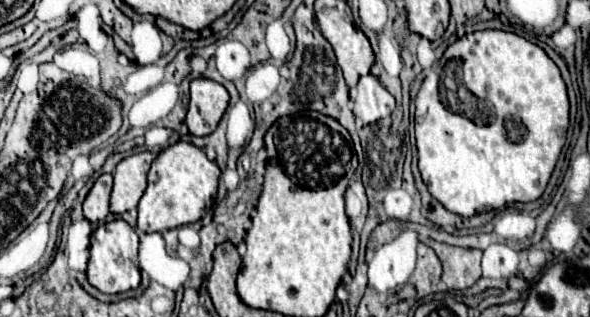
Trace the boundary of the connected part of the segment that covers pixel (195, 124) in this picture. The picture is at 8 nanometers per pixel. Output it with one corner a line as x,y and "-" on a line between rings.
197,77
191,81
191,101
185,123
191,135
209,135
215,131
221,115
229,105
227,89
211,79

